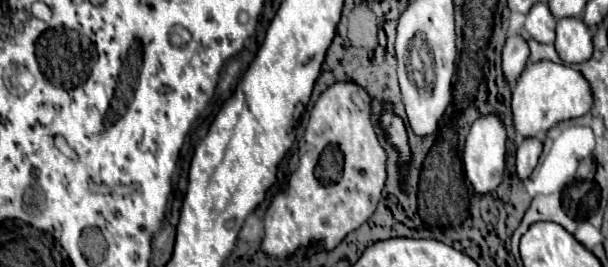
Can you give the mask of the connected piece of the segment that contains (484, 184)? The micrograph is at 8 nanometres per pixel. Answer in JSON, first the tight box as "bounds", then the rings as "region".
{"bounds":[462,113,508,193],"region":[[[498,113],[482,115],[472,123],[472,129],[470,129],[470,133],[466,137],[466,143],[464,143],[462,161],[464,161],[464,175],[478,193],[488,193],[488,191],[492,191],[500,185],[502,175],[504,175],[506,139],[508,139],[506,137],[506,127],[504,127],[504,121]]]}

